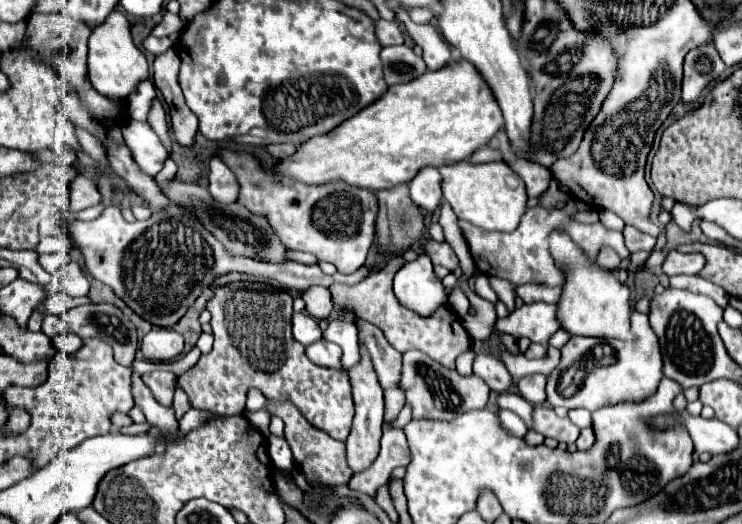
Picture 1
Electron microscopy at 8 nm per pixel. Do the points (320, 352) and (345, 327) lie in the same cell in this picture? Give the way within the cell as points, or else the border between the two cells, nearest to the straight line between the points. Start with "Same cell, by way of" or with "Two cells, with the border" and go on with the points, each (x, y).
Two cells, with the border (322, 338), (325, 338), (327, 341), (336, 343), (339, 347), (341, 347), (341, 363), (344, 367), (344, 370)

